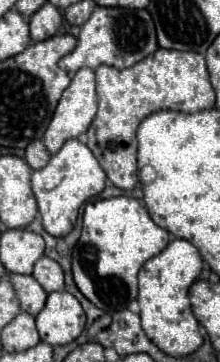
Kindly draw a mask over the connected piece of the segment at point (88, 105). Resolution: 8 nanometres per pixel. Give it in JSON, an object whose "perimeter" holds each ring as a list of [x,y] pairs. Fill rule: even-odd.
{"perimeter":[[[84,67],[74,73],[72,83],[62,93],[54,117],[44,133],[44,145],[50,153],[56,153],[64,141],[86,133],[88,125],[96,115],[96,91],[94,71]]]}

